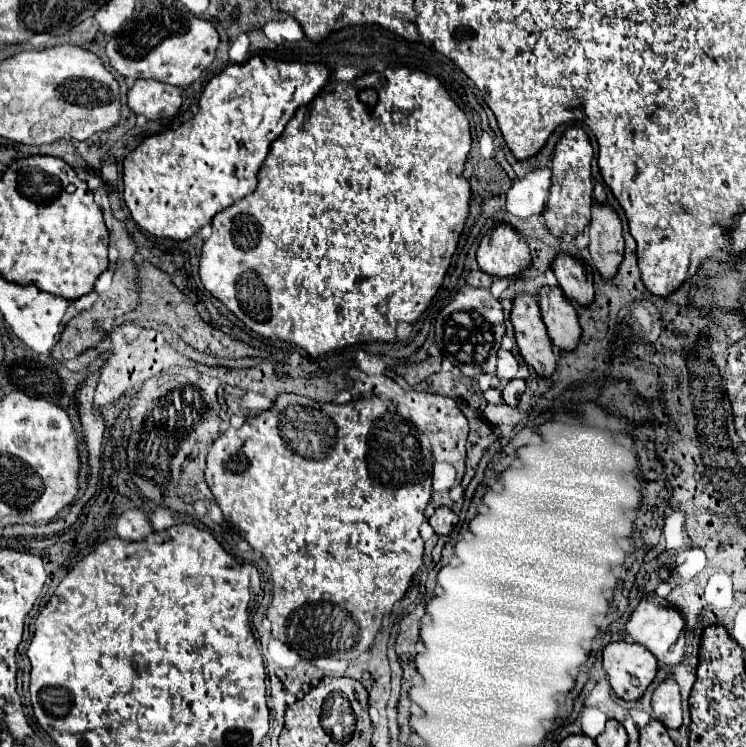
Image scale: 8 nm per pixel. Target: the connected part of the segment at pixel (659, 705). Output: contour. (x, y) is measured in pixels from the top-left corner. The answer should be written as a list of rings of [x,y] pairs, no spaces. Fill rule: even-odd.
[[[665,680],[653,692],[653,718],[663,722],[667,728],[681,726],[681,696],[675,680]]]

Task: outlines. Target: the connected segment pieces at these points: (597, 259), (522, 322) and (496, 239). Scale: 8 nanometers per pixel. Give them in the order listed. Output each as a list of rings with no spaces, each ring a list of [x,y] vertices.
[[[593,202],[591,208],[591,224],[589,224],[589,252],[593,258],[593,266],[601,274],[601,278],[609,280],[617,274],[623,262],[623,224],[617,212],[607,204]]]
[[[517,296],[517,300],[513,302],[511,322],[515,326],[519,352],[527,366],[531,366],[541,378],[553,376],[557,360],[553,356],[553,344],[541,320],[535,296]]]
[[[501,224],[479,244],[477,262],[481,272],[489,276],[519,276],[521,270],[529,268],[531,252],[517,230]]]

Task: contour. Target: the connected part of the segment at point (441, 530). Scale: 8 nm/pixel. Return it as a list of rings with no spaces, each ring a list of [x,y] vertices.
[[[441,506],[435,510],[433,518],[429,518],[429,524],[433,526],[435,534],[443,536],[443,534],[451,534],[451,530],[455,528],[455,524],[459,522],[457,514],[453,510],[449,510],[447,506]]]

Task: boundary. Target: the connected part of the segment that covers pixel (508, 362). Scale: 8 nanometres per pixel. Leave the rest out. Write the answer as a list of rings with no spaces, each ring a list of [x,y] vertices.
[[[499,350],[497,378],[501,378],[501,380],[509,382],[509,380],[513,380],[513,378],[515,378],[517,370],[519,370],[519,362],[517,362],[517,358],[515,358],[511,352],[507,352],[507,350]]]

